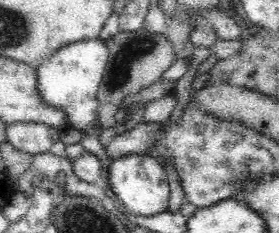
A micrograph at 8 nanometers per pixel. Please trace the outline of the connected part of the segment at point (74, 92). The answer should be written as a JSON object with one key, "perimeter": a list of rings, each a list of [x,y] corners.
{"perimeter":[[[89,39],[86,41],[76,42],[68,44],[62,47],[61,50],[55,51],[47,62],[39,65],[35,68],[38,76],[38,91],[40,97],[56,108],[66,114],[66,121],[74,129],[80,129],[84,133],[81,139],[85,151],[96,155],[101,160],[102,164],[102,175],[101,182],[104,186],[104,192],[108,195],[108,198],[112,199],[116,204],[116,208],[127,216],[128,209],[121,203],[112,189],[109,180],[109,168],[114,159],[108,157],[105,152],[105,147],[100,144],[100,125],[96,120],[98,112],[97,93],[100,87],[102,78],[105,74],[106,64],[109,60],[109,49],[105,44],[105,40],[100,39]]]}

